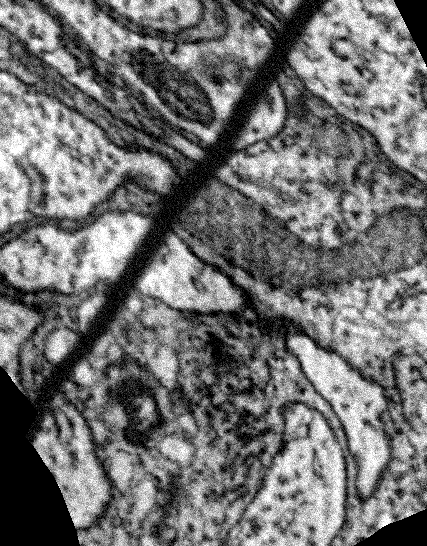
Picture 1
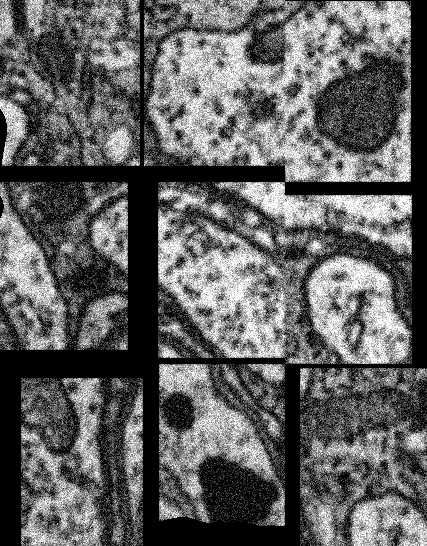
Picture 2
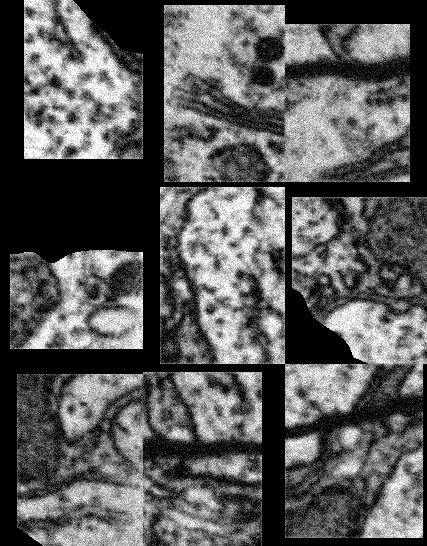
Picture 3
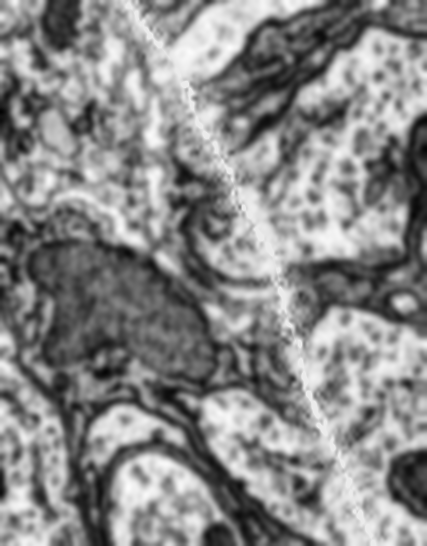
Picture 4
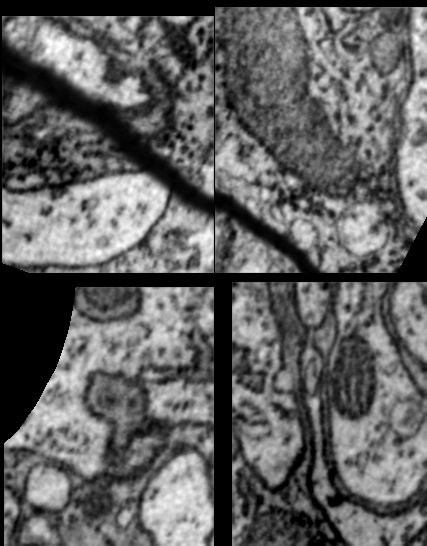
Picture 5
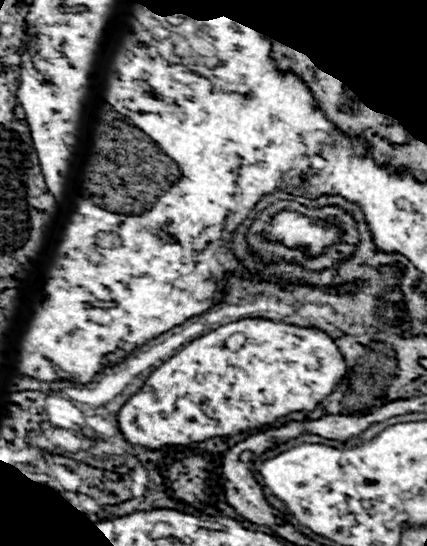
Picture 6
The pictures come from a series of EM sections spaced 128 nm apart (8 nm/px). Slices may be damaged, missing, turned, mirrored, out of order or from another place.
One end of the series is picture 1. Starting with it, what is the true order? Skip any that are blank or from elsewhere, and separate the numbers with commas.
1, 5, 4, 3, 2, 6

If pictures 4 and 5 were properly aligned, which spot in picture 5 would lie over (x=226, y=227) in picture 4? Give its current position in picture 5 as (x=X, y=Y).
(x=157, y=123)

